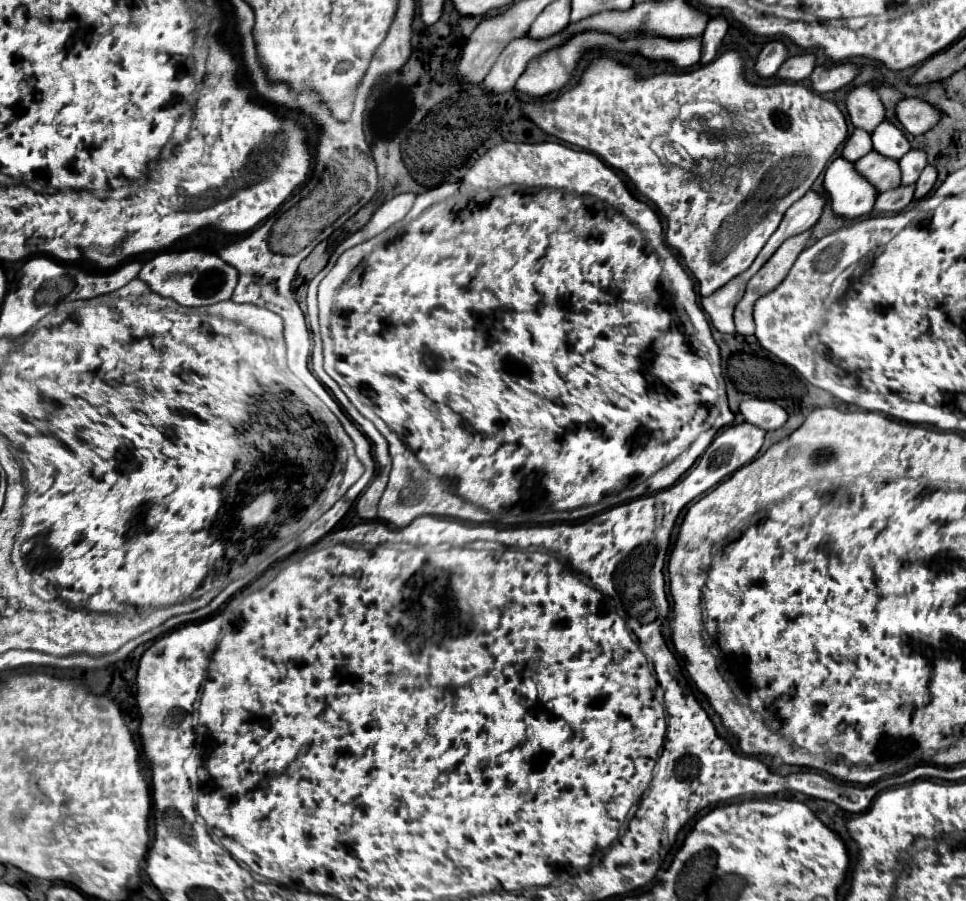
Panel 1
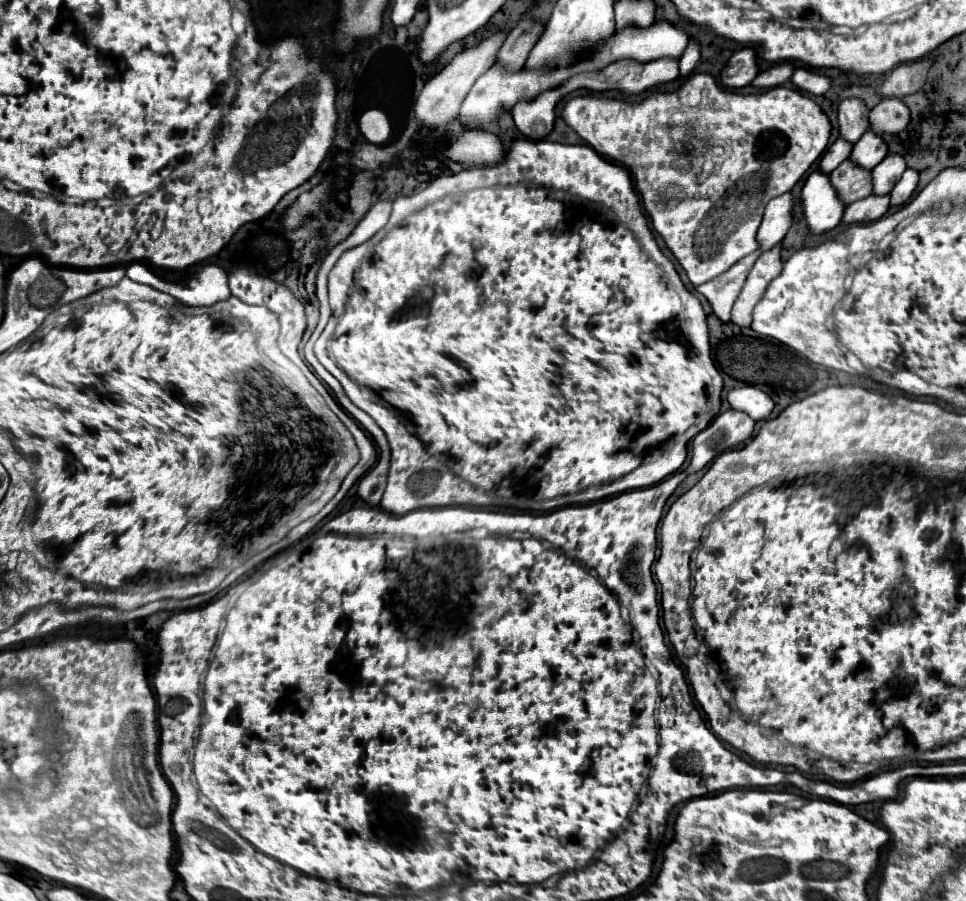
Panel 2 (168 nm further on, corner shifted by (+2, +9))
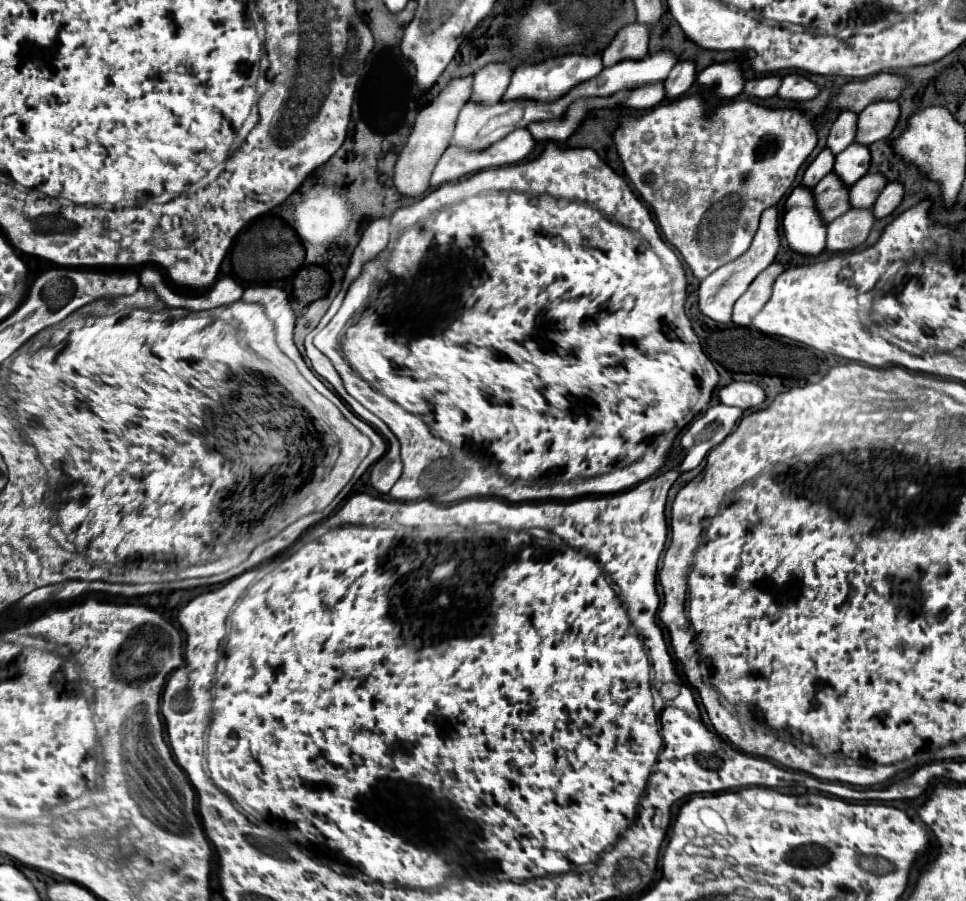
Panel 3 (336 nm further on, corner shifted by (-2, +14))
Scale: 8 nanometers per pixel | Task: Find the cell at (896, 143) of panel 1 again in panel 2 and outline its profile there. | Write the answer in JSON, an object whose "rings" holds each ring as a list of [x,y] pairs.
{"rings":[[[867,130],[861,140],[855,142],[853,146],[853,162],[865,166],[865,168],[875,168],[885,156],[889,154],[889,146],[883,140],[881,134],[875,134],[873,130]]]}

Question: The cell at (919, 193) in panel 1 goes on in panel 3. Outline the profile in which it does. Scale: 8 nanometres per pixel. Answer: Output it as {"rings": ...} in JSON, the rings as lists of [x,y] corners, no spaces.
{"rings":[[[889,183],[873,205],[875,219],[889,217],[895,211],[895,207],[901,203],[901,197],[903,197],[903,185],[901,183]]]}

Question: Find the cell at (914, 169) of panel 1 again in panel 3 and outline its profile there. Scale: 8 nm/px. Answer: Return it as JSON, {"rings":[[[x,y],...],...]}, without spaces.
{"rings":[[[867,173],[849,189],[851,207],[869,209],[885,185],[887,185],[887,179],[881,173]]]}

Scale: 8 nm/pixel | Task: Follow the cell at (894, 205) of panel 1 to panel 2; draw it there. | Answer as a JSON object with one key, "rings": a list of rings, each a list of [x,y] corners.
{"rings":[[[889,194],[883,196],[867,196],[863,200],[857,200],[853,204],[847,206],[845,216],[843,216],[843,224],[853,224],[853,222],[865,222],[865,220],[877,220],[883,214],[889,212]]]}

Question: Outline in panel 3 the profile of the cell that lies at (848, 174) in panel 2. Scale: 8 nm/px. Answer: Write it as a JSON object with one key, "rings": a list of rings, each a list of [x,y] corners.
{"rings":[[[835,173],[825,175],[815,187],[813,187],[813,197],[815,205],[819,209],[821,221],[829,225],[837,217],[849,211],[849,199],[847,199],[847,187],[839,185],[839,177]]]}

